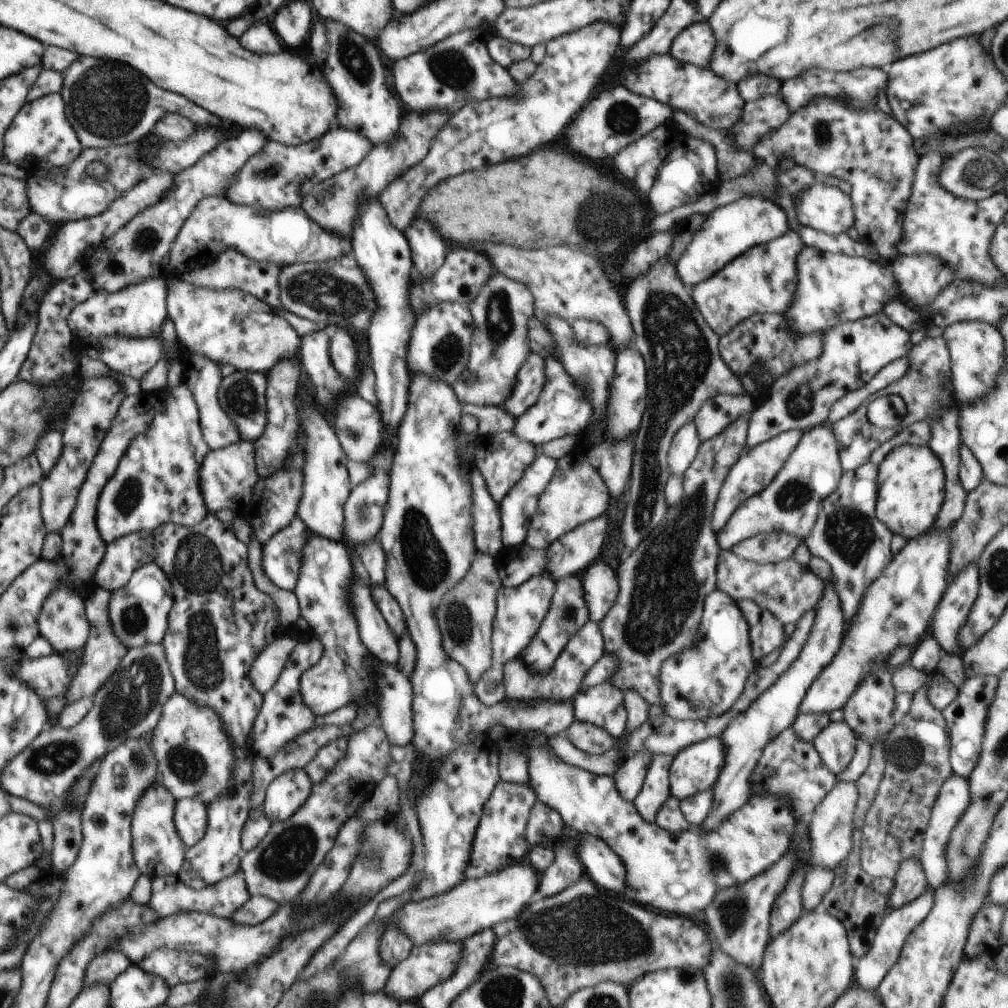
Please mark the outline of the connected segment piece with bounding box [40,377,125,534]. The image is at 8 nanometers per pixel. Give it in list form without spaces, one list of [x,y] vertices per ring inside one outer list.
[[[102,377],[82,381],[81,389],[65,420],[64,450],[61,458],[58,459],[57,466],[40,482],[41,512],[44,514],[47,532],[59,534],[72,518],[74,507],[77,506],[77,494],[93,464],[94,455],[98,452],[102,440],[105,440],[124,400],[122,384],[120,386],[113,378]]]

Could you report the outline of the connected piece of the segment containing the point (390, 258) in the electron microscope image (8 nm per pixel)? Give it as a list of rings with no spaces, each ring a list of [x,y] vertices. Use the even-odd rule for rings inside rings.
[[[368,200],[366,204],[360,206],[352,240],[354,240],[352,242],[354,256],[358,260],[358,266],[362,266],[361,269],[372,287],[377,304],[370,319],[368,342],[370,342],[369,350],[375,374],[375,391],[379,400],[377,407],[381,412],[383,423],[388,428],[385,436],[388,436],[388,440],[392,440],[392,434],[398,432],[400,420],[407,409],[411,376],[407,352],[411,332],[418,316],[411,307],[410,298],[410,280],[414,280],[414,272],[410,272],[412,254],[408,240],[390,224],[378,200]]]

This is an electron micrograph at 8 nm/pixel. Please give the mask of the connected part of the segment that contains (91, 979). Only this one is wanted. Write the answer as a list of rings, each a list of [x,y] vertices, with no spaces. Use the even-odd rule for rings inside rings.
[[[108,949],[89,963],[85,987],[94,983],[110,986],[132,963],[123,952]]]

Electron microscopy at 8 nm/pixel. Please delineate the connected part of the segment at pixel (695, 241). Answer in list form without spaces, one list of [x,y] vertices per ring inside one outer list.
[[[747,196],[730,203],[719,206],[703,218],[703,225],[687,244],[684,254],[677,262],[678,276],[684,286],[696,286],[708,280],[716,270],[724,268],[742,252],[750,250],[758,244],[766,244],[788,232],[786,212],[774,201]]]

